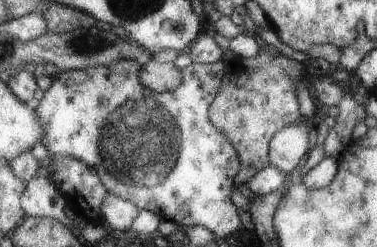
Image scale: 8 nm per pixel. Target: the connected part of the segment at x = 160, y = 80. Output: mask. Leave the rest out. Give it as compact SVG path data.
M150 60L141 67L141 82L158 93L175 90L183 84L183 72L175 63Z

